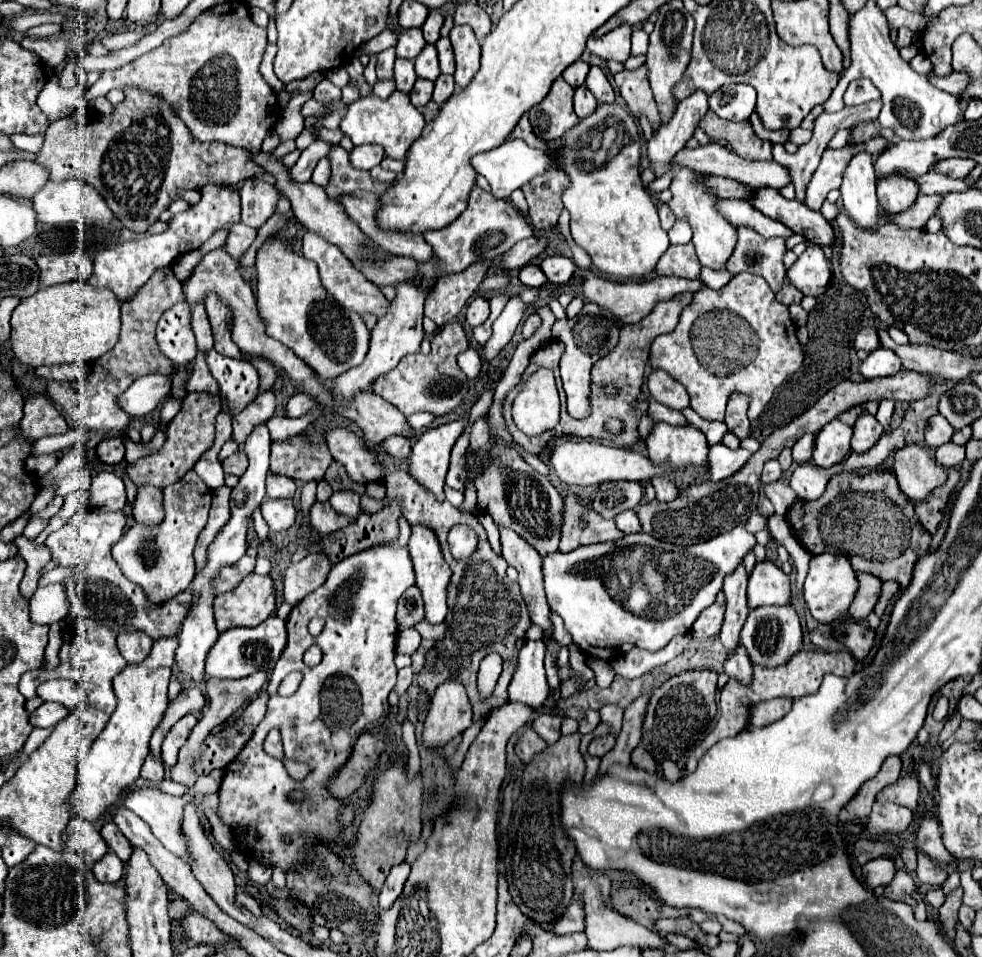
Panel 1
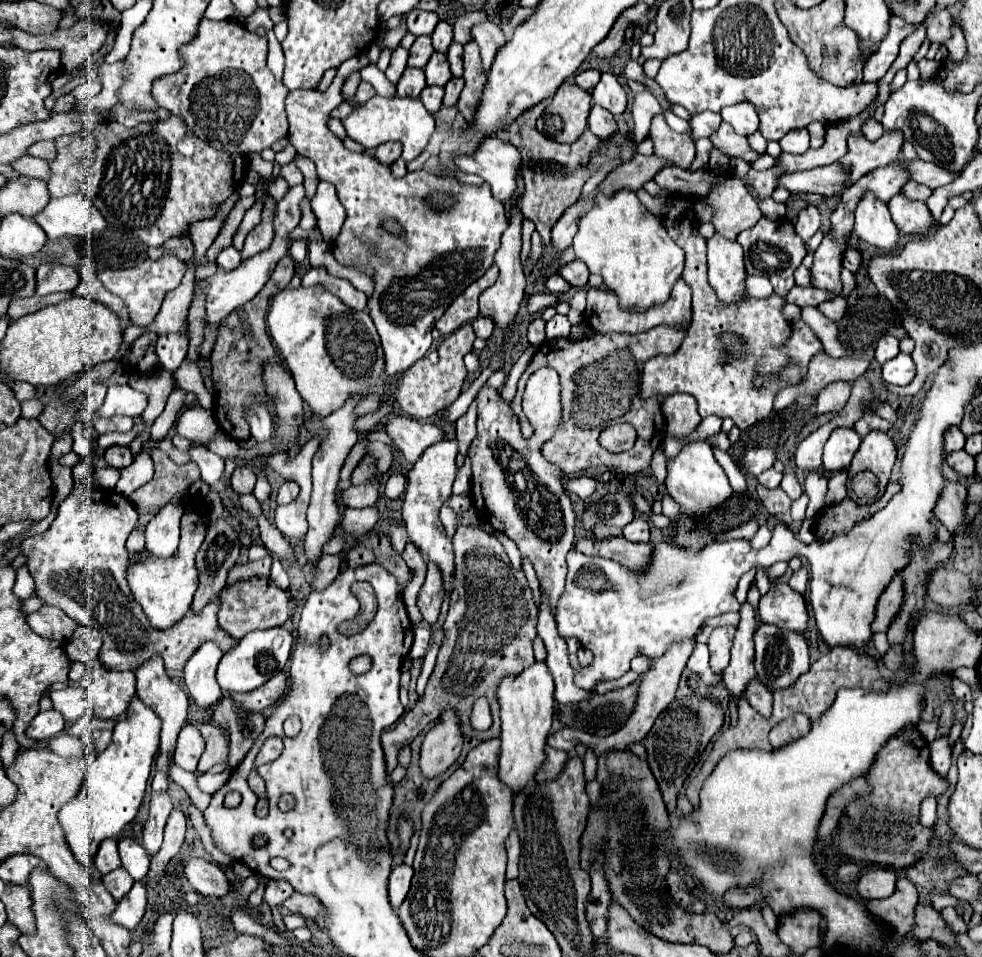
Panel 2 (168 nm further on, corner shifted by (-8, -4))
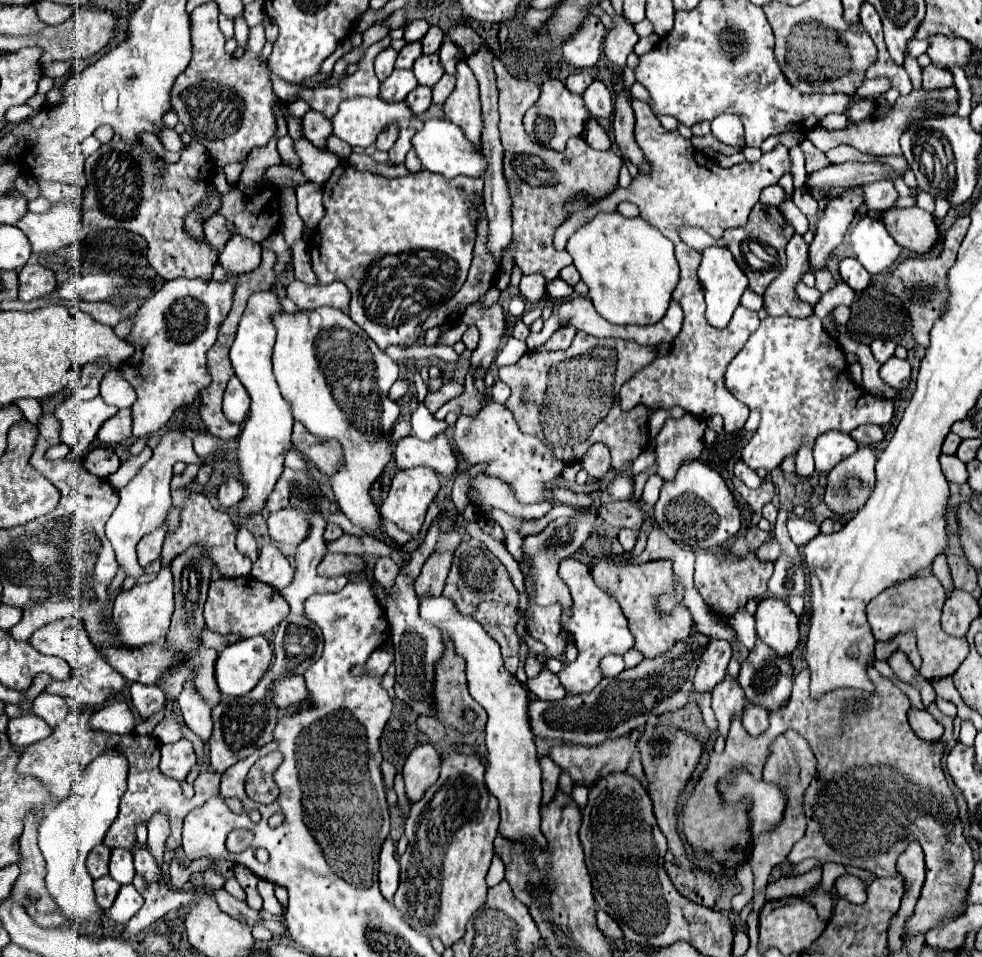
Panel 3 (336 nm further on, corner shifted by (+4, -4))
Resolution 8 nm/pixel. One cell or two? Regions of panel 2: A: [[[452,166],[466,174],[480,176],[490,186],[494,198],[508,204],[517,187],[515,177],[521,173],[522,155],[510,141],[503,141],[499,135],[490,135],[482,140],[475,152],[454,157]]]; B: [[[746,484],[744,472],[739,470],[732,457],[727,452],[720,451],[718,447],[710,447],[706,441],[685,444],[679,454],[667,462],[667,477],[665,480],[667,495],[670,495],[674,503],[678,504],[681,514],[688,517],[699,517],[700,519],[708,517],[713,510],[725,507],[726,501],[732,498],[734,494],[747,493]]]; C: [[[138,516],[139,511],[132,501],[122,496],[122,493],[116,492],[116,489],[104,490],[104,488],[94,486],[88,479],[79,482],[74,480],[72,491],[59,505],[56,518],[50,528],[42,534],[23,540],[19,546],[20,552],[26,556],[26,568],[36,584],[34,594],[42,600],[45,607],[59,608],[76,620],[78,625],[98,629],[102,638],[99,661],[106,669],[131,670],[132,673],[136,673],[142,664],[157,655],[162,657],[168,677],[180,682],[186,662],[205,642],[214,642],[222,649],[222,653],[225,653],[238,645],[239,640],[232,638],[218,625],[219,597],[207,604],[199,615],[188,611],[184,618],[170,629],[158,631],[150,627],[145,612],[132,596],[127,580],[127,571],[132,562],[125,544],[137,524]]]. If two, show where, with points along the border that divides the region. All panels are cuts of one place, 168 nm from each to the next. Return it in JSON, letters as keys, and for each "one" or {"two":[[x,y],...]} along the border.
{"A":"one","B":{"two":[[713,447],[713,456],[728,478],[729,485],[734,493]]},"C":"one"}

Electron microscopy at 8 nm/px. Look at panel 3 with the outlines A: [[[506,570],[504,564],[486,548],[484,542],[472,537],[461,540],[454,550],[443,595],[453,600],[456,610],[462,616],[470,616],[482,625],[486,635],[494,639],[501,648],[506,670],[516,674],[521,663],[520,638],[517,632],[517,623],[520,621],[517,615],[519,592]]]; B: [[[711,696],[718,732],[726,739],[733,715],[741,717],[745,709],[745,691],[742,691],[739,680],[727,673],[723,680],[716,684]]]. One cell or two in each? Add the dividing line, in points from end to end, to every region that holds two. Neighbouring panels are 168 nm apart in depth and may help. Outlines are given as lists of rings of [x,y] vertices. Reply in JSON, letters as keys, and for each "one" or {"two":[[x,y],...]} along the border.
{"A":"one","B":"one"}

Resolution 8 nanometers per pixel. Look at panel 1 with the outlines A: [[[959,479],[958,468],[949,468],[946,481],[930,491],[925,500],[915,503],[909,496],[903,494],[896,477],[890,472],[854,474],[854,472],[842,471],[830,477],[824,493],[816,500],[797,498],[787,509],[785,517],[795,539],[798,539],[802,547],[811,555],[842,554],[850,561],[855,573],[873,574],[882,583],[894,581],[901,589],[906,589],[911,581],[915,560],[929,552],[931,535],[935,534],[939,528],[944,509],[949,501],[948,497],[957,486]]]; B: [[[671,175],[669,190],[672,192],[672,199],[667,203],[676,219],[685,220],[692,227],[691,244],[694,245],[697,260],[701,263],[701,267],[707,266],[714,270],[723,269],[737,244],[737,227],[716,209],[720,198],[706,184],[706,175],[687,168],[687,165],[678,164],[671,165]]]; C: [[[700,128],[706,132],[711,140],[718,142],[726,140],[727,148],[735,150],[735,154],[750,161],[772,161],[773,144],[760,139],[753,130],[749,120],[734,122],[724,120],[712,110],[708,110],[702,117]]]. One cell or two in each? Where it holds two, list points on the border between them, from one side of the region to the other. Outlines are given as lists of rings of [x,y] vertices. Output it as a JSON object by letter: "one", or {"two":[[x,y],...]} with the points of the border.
{"A":{"two":[[915,503],[915,516],[919,523],[931,534]]},"B":"one","C":"one"}

